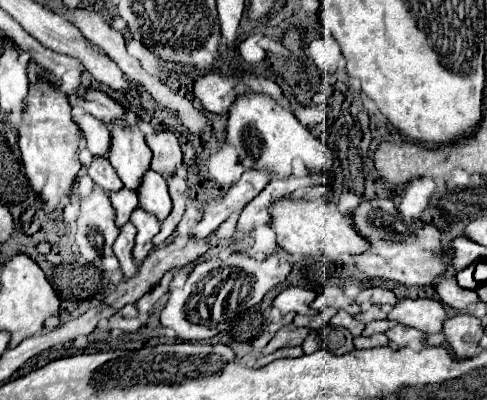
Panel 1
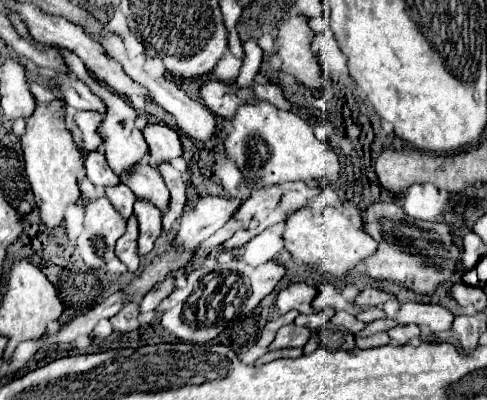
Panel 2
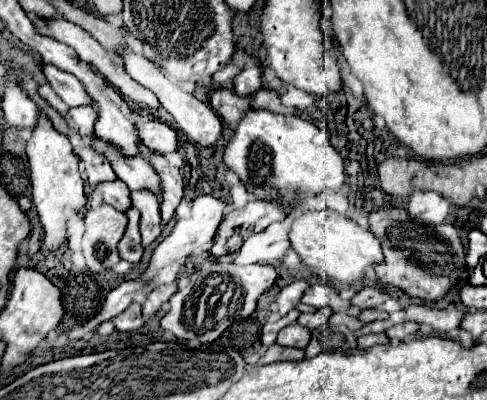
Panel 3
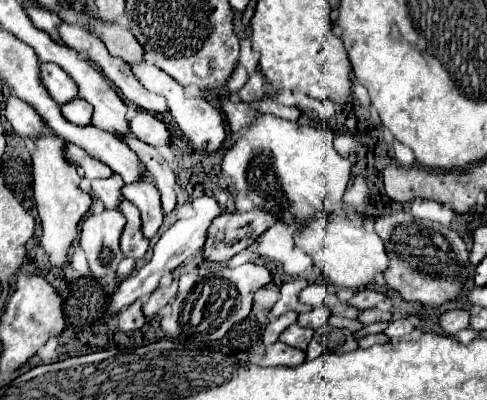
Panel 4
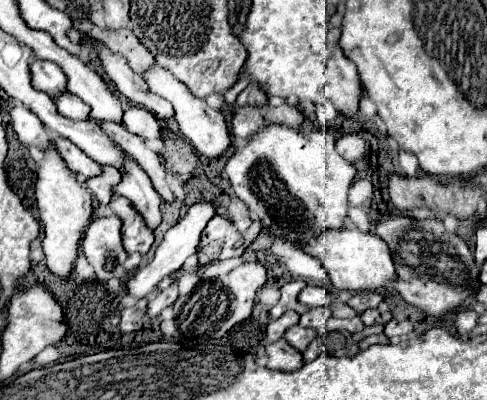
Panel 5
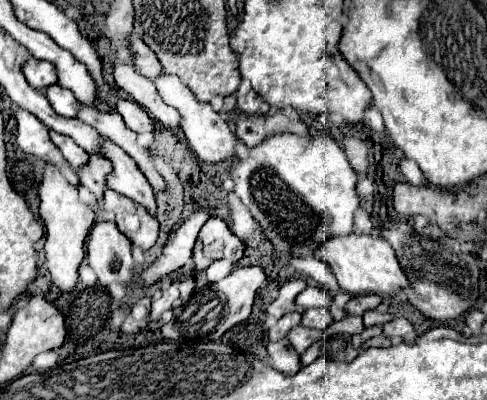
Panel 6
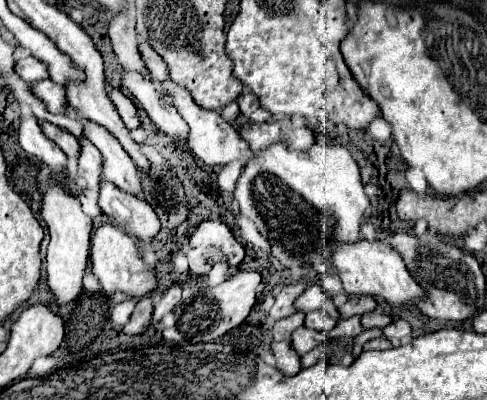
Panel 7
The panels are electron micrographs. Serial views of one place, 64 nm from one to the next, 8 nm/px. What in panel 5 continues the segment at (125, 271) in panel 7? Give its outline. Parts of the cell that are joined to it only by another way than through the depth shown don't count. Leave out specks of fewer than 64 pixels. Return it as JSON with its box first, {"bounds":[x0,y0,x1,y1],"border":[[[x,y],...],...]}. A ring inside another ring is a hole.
{"bounds":[82,214,128,280],"border":[[[112,214],[104,218],[94,218],[84,230],[82,252],[92,264],[98,280],[124,276],[122,262],[128,258],[128,254],[122,248],[120,226],[122,220],[116,214]]]}

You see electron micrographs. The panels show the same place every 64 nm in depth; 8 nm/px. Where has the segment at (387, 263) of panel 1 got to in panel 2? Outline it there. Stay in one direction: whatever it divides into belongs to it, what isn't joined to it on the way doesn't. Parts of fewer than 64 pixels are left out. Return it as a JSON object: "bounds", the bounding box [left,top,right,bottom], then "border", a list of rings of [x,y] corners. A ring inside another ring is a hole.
{"bounds":[362,202,460,294],"border":[[[374,202],[374,204],[366,206],[362,210],[362,222],[364,222],[364,232],[370,234],[378,242],[376,252],[362,260],[368,276],[378,278],[378,280],[400,282],[418,294],[432,294],[444,280],[450,280],[454,276],[456,266],[460,262],[460,250],[452,244],[452,236],[450,236],[450,230],[446,224],[432,222],[432,224],[428,224],[428,230],[422,226],[416,226],[412,220],[408,220],[404,210],[394,202]]]}

